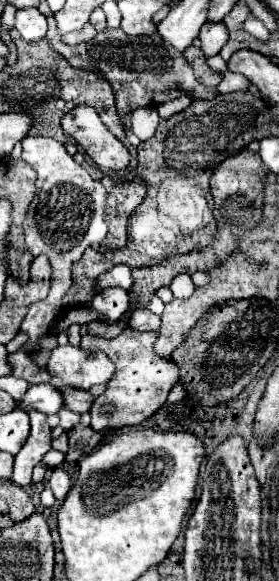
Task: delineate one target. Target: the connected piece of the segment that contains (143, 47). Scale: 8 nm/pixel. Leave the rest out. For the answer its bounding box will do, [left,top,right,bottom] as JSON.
[48,16,218,116]

